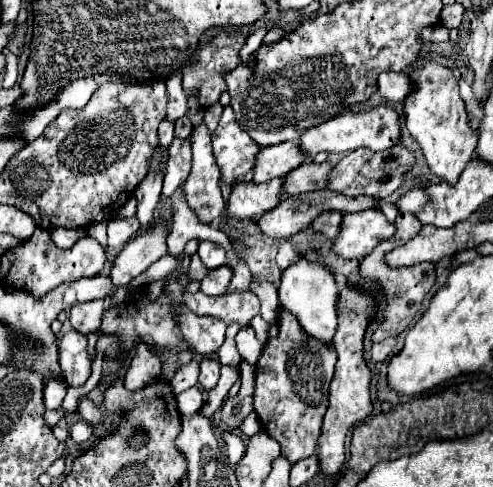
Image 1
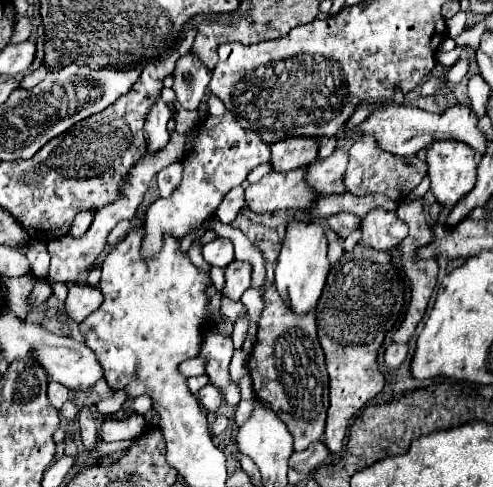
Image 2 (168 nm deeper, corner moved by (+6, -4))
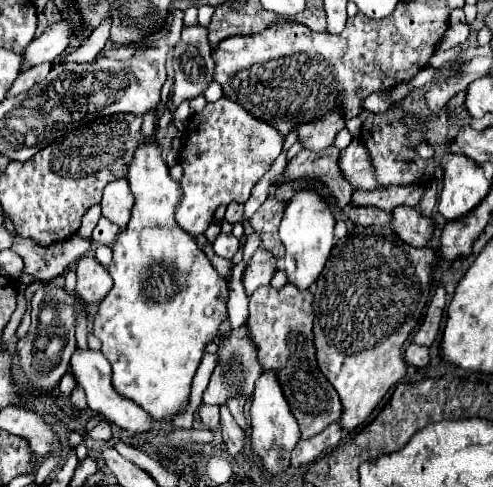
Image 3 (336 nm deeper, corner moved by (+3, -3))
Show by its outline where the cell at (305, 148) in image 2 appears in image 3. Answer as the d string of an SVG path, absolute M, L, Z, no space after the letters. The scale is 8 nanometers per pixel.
M334 110L332 114L320 118L320 122L308 122L308 126L300 126L298 140L308 150L326 150L344 126L346 126L344 110Z

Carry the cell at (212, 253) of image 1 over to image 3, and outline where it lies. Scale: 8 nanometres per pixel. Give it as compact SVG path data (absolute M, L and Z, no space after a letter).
M220 234L212 246L218 256L230 260L238 252L238 238L234 234Z

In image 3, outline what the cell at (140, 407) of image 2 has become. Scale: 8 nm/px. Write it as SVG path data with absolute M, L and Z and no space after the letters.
M78 348L70 360L70 368L76 374L76 382L86 390L88 406L94 412L100 412L104 418L108 418L110 422L114 422L116 426L120 426L122 430L128 430L132 434L142 434L152 428L154 418L146 410L140 410L140 406L136 406L136 402L132 402L128 398L120 398L120 394L116 394L116 390L112 390L112 368L108 366L108 360L104 358L102 352Z

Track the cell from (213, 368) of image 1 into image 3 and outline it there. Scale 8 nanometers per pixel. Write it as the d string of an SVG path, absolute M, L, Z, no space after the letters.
M220 406L220 424L222 424L222 436L224 436L224 442L228 444L228 454L232 458L240 456L242 450L244 450L244 442L246 442L246 434L244 430L236 424L236 420L232 418L232 414L228 412L226 406Z

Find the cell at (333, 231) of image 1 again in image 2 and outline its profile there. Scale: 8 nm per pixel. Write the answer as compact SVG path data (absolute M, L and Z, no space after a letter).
M337 213L337 215L333 215L333 217L327 219L327 225L329 225L339 237L343 237L343 239L345 239L351 231L355 231L355 229L359 227L359 223L361 223L361 219L355 217L355 215L351 215L351 213Z

